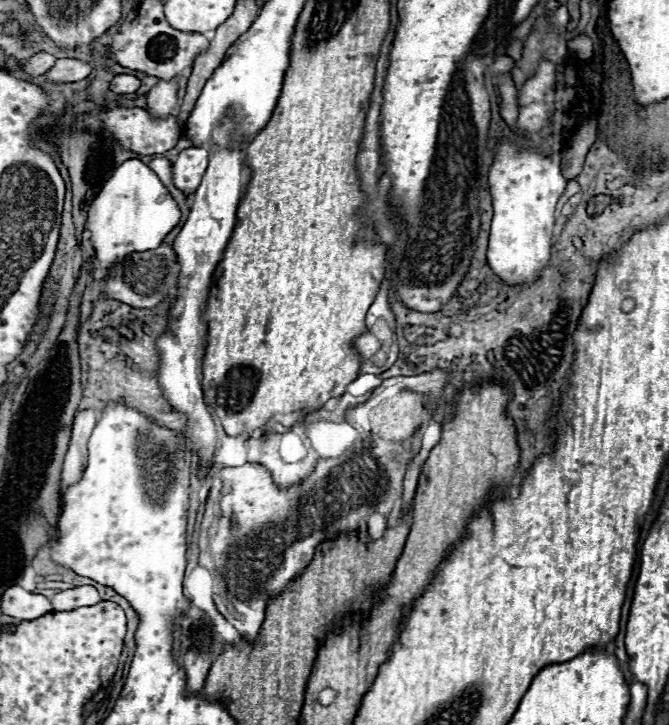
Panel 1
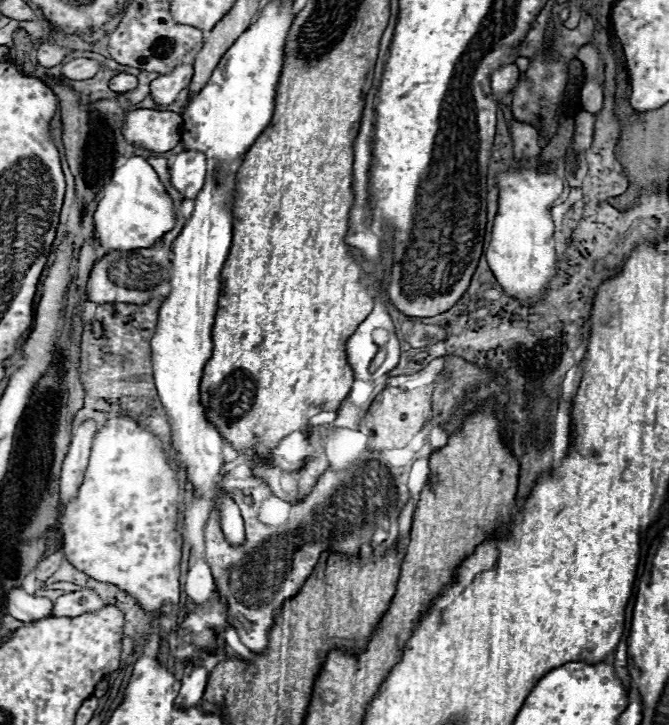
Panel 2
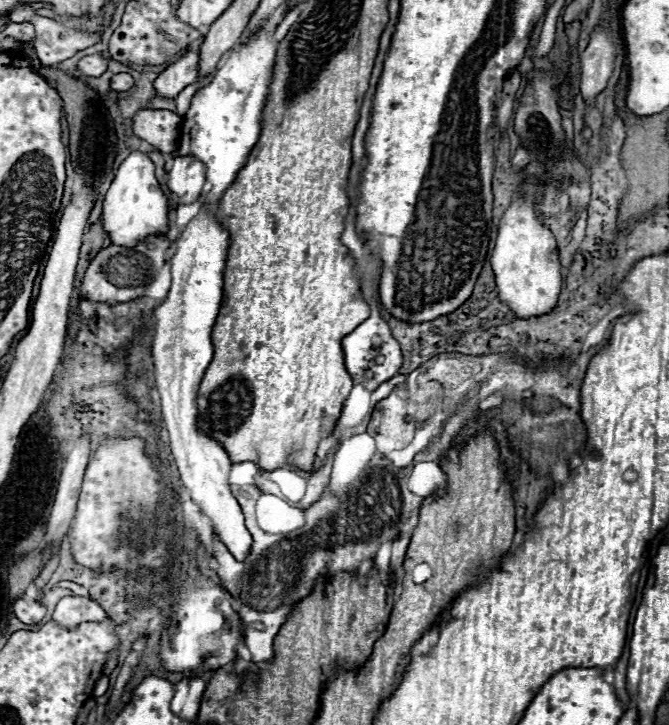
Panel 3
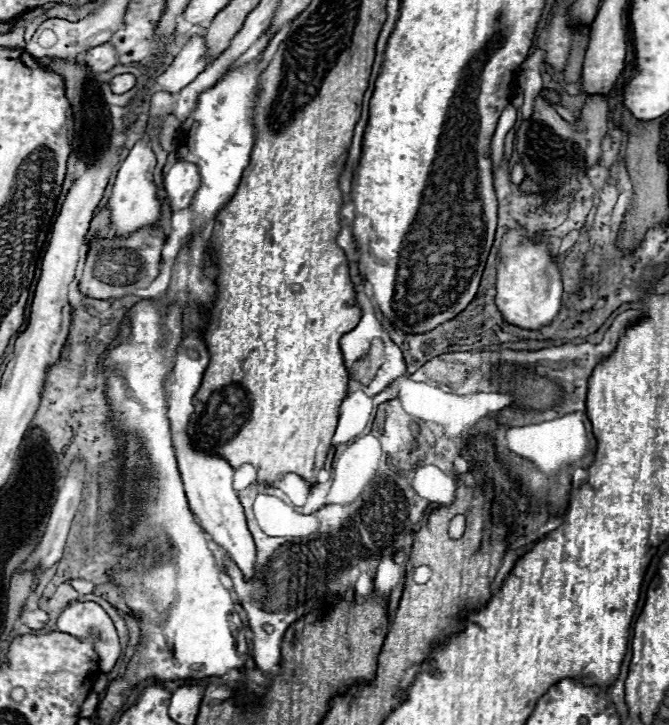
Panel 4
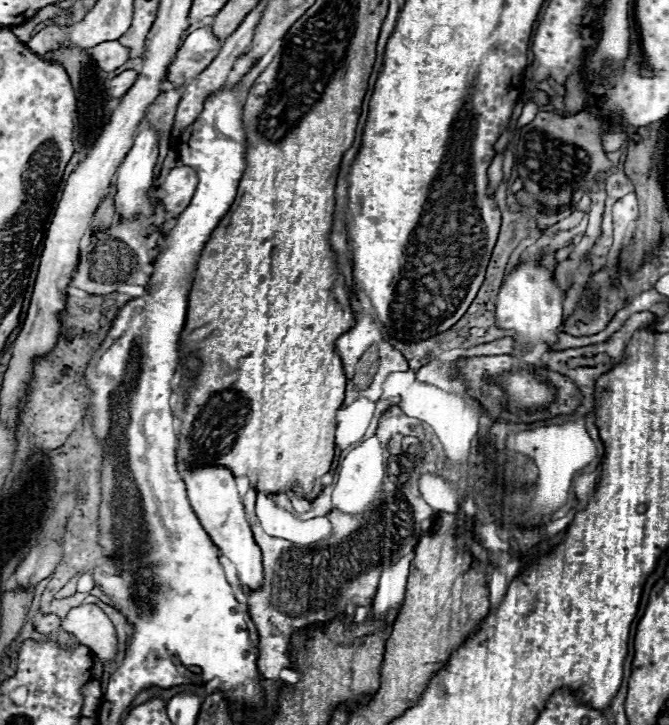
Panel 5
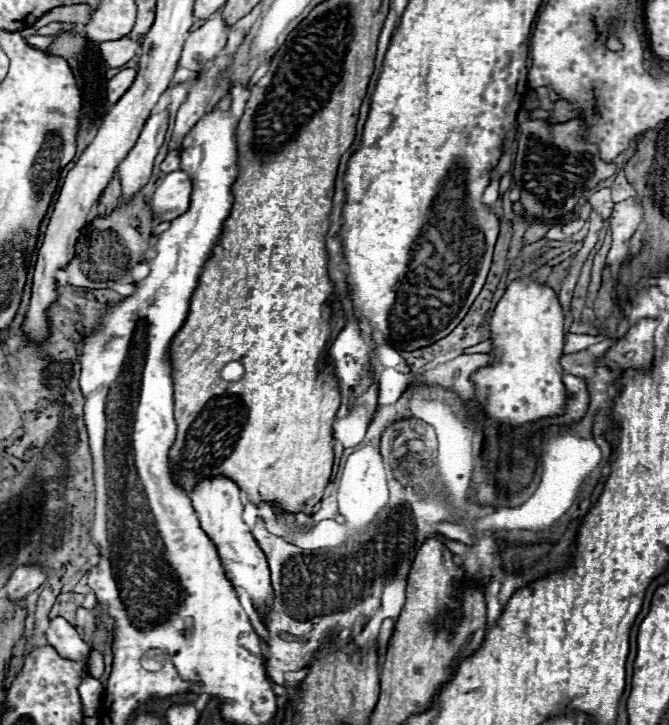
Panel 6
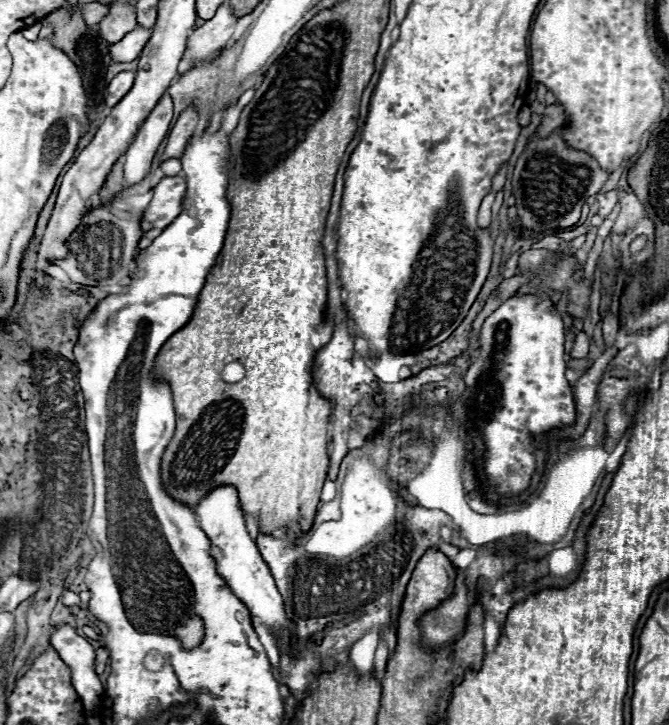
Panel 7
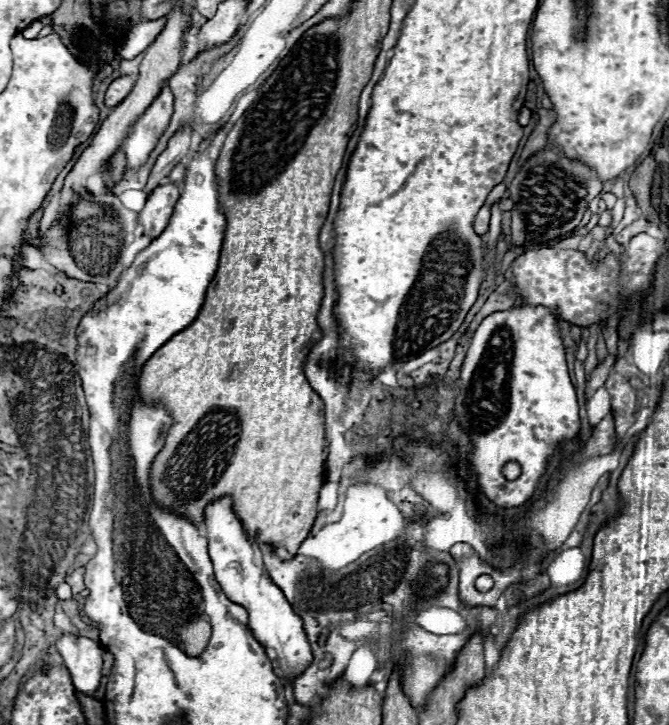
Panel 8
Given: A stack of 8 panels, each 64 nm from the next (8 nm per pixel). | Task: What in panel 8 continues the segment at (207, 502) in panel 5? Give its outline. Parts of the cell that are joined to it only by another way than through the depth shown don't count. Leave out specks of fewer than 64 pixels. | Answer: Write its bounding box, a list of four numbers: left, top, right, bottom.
[204,496,310,682]

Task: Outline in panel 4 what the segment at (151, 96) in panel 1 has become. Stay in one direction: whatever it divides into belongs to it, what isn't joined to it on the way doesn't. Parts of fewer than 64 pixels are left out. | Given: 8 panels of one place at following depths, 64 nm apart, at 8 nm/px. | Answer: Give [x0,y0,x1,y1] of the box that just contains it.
[156,36,206,94]

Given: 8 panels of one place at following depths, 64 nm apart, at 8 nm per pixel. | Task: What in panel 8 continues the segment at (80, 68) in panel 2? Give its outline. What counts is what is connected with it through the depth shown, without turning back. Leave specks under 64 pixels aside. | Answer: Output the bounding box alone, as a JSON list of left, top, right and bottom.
[116,18,164,60]

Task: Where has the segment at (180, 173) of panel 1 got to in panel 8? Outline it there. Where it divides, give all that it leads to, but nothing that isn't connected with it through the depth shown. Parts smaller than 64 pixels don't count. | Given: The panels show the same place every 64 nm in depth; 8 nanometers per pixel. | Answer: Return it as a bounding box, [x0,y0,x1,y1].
[138,182,180,238]

